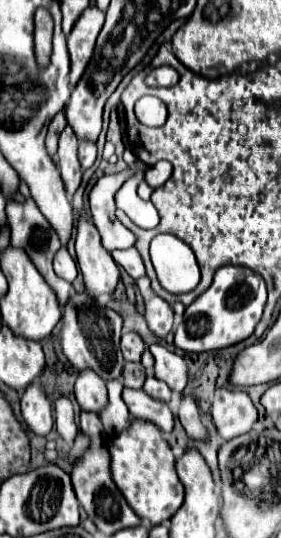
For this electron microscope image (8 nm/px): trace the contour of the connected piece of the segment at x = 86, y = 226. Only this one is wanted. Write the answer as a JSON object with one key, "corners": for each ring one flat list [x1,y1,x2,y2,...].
{"corners":[[81,219,77,225,75,251,85,281,85,293,99,301,111,299,119,283,119,267,111,253,101,245,97,229,87,219]]}

